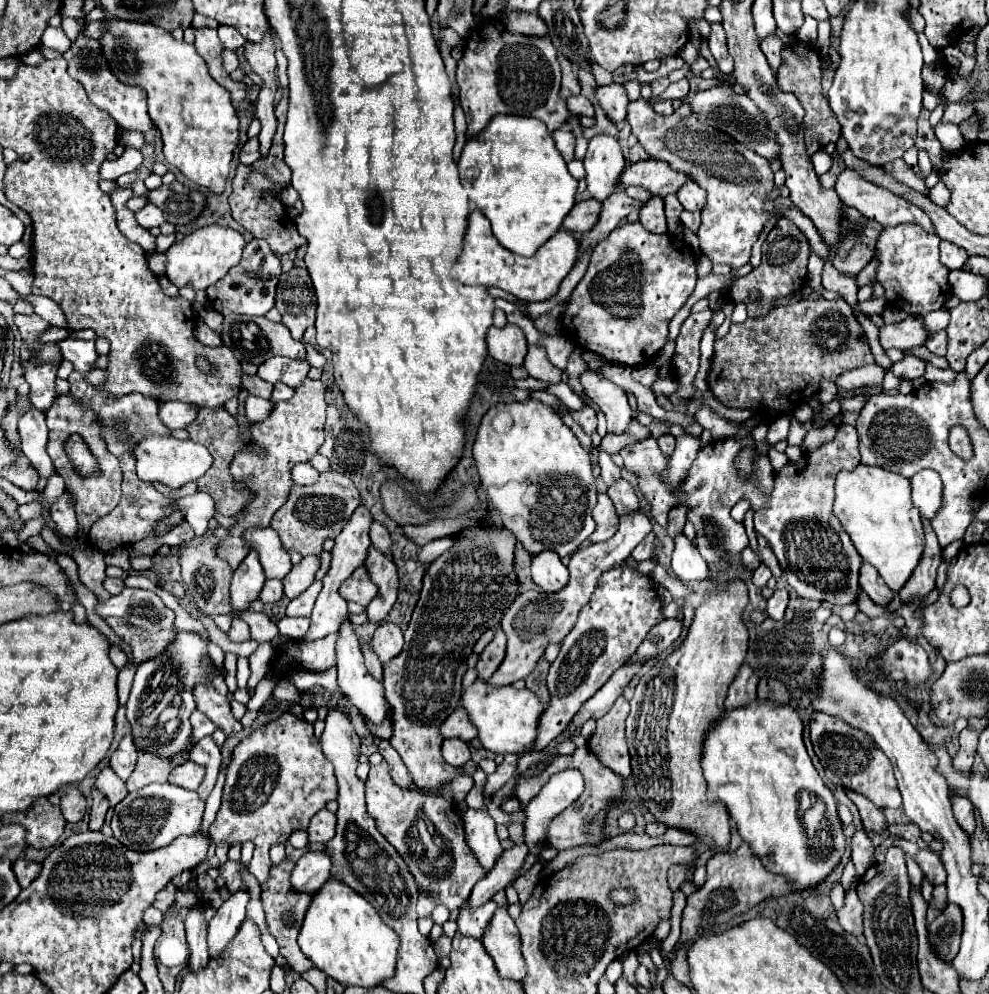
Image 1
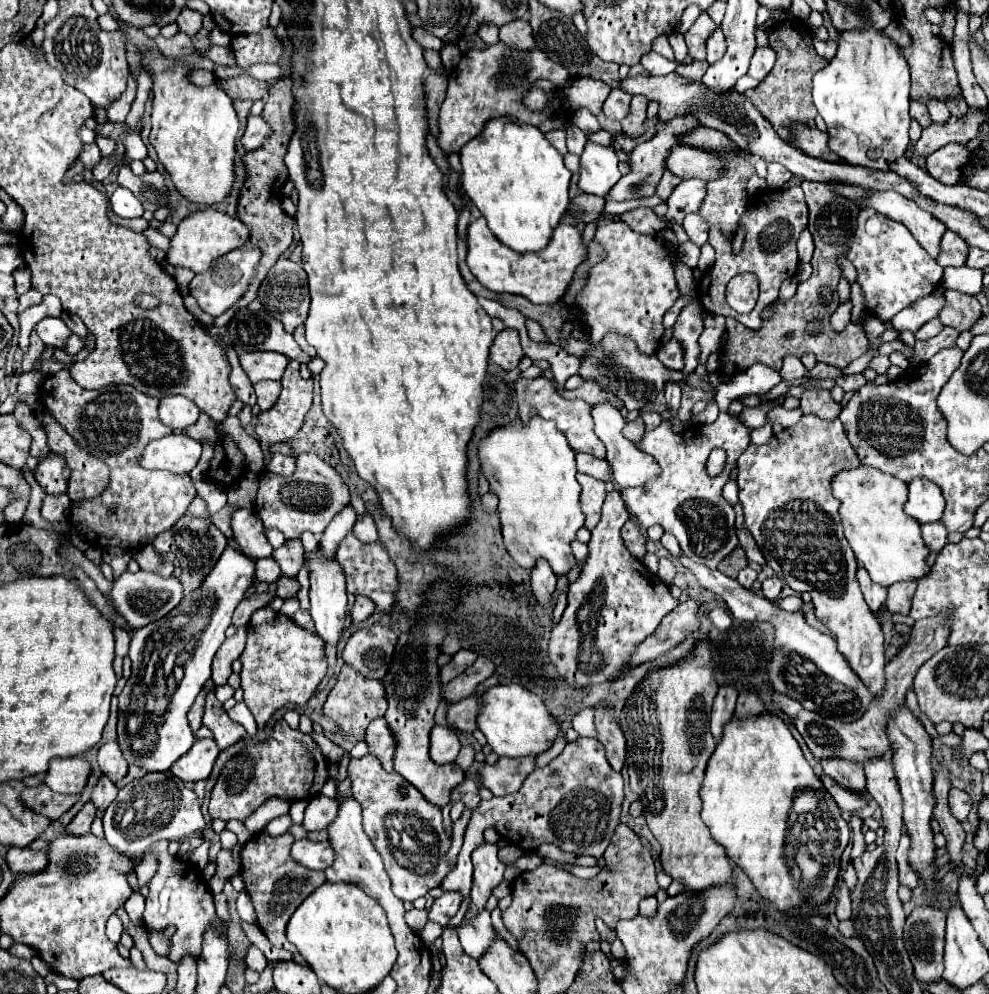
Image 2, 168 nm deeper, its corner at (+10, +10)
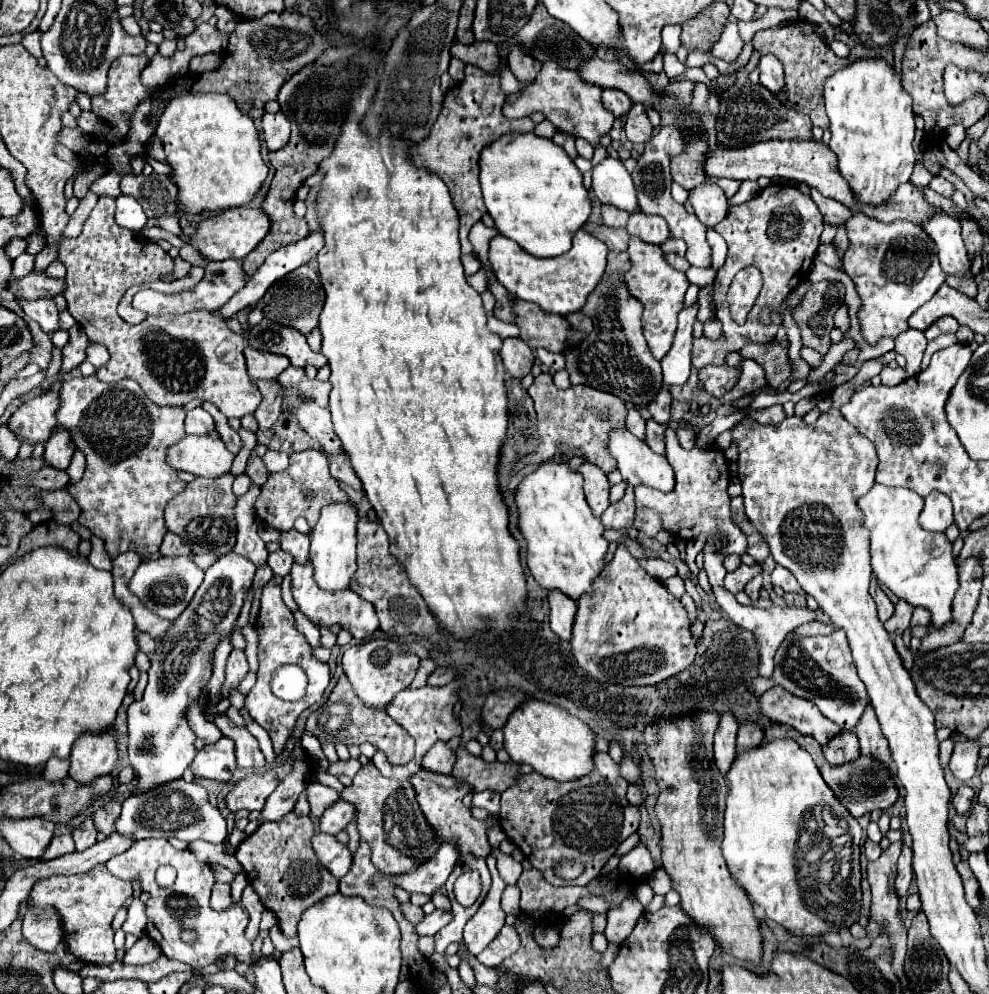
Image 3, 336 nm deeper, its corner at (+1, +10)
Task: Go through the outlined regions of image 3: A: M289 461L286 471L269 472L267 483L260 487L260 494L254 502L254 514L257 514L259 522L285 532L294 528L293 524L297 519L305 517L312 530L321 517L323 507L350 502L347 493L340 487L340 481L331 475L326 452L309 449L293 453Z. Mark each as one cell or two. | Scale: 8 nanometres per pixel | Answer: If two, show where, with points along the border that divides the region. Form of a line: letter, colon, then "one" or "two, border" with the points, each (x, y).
A: one

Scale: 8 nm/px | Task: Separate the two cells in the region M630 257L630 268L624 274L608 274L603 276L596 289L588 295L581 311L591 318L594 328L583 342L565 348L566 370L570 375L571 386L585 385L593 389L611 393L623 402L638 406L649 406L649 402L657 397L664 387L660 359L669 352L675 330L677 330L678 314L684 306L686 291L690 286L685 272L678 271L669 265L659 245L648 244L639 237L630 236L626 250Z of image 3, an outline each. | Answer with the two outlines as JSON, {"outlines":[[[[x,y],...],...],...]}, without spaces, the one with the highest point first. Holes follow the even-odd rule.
{"outlines":[[[[630,236],[626,253],[630,257],[630,268],[622,274],[622,281],[625,282],[629,294],[643,304],[642,325],[645,340],[650,353],[655,359],[660,360],[673,344],[678,314],[685,308],[684,299],[690,283],[685,272],[669,265],[659,245],[648,244],[639,237]]],[[[622,274],[603,276],[596,289],[588,295],[581,311],[591,318],[594,328],[583,342],[565,348],[566,370],[571,386],[585,385],[593,389],[611,393],[623,402],[638,406],[649,406],[664,387],[660,360],[650,353],[645,340],[642,313],[639,303],[627,290]]]]}

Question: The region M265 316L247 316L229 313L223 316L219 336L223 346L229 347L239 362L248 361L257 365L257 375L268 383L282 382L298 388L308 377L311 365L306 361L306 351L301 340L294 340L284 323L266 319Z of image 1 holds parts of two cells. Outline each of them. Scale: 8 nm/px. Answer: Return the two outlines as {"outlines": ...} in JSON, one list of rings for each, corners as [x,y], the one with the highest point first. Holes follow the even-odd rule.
{"outlines":[[[[236,313],[223,316],[222,329],[219,332],[223,346],[229,347],[239,362],[248,361],[248,363],[254,363],[257,366],[274,356],[283,356],[300,361],[306,360],[306,351],[301,340],[294,340],[284,323],[274,323],[274,321],[266,318],[265,316],[247,316]]],[[[274,356],[257,367],[257,375],[268,383],[282,382],[289,387],[298,388],[308,377],[311,365],[306,360],[295,360]]]]}

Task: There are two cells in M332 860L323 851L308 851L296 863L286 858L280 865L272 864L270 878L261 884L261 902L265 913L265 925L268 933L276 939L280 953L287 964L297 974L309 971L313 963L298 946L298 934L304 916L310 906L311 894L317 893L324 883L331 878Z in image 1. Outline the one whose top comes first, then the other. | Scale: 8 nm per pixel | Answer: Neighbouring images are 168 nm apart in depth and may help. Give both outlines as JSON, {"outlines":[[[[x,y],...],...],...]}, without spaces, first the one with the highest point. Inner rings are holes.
{"outlines":[[[[308,851],[291,871],[291,887],[297,893],[314,894],[331,878],[332,860],[323,851]]],[[[288,858],[280,863],[280,865],[272,864],[270,868],[270,878],[266,883],[261,884],[261,902],[265,913],[265,925],[268,933],[276,939],[280,946],[280,953],[287,964],[292,967],[297,974],[309,971],[313,963],[304,955],[300,946],[298,946],[298,934],[302,926],[304,916],[310,906],[311,894],[297,893],[291,887],[290,876],[294,870],[295,863]]]]}

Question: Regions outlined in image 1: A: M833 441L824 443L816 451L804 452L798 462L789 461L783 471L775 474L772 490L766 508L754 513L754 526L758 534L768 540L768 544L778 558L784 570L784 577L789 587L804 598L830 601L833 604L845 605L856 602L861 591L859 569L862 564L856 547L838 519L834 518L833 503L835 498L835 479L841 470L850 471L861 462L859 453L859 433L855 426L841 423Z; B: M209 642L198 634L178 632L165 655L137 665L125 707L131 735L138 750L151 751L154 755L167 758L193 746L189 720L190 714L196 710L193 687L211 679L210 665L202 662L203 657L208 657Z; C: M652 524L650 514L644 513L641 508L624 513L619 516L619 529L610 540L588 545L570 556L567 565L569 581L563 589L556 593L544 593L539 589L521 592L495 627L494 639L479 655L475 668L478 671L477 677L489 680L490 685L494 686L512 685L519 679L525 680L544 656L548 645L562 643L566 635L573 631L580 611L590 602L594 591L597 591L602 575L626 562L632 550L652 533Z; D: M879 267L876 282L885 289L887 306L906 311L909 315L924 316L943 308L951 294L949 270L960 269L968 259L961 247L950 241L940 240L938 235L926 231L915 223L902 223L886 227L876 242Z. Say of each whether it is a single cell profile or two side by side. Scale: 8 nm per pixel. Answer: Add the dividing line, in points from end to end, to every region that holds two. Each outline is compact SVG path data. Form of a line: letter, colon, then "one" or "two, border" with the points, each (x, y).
A: one
B: one
C: two, border (499, 624), (506, 638), (505, 656), (489, 679)
D: two, border (941, 240), (938, 246), (938, 256), (949, 269)

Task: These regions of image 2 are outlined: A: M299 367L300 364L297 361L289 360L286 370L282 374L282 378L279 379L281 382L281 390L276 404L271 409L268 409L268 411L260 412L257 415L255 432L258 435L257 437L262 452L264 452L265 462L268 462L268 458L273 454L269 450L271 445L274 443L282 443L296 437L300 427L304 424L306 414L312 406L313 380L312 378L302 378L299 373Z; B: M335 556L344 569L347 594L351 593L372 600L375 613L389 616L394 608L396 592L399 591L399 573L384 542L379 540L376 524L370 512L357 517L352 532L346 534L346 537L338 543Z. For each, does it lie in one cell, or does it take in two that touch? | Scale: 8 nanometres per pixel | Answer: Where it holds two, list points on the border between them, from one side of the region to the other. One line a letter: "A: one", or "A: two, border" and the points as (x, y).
A: one
B: two, border (351, 533), (353, 532), (364, 541), (378, 540)

